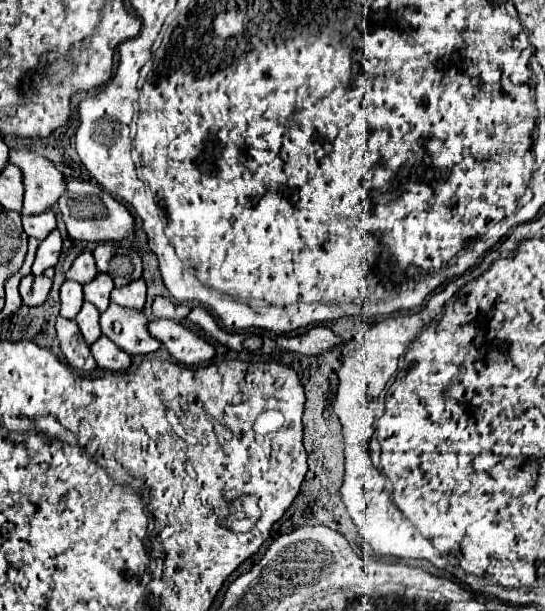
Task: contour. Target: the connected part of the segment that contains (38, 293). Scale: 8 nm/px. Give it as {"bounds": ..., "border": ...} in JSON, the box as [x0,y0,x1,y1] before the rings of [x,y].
{"bounds":[21,268,53,306],"border":[[[47,268],[41,276],[35,276],[33,278],[31,294],[21,294],[23,302],[27,306],[39,306],[39,304],[43,304],[45,298],[47,298],[47,294],[49,294],[51,282],[53,282],[53,268]]]}

